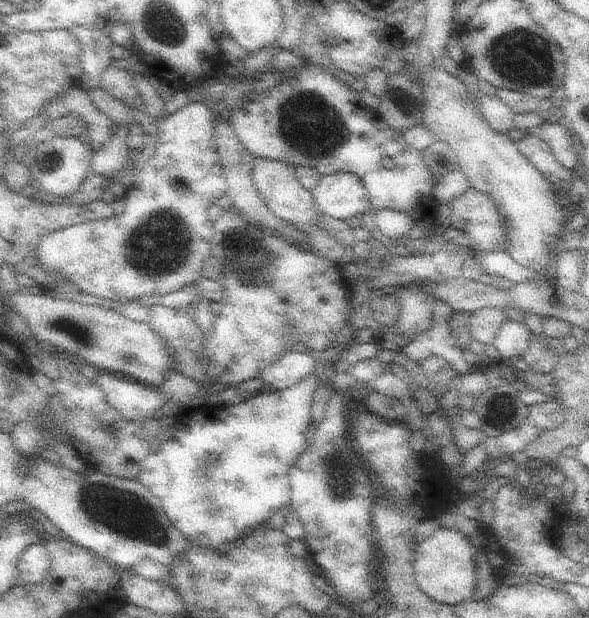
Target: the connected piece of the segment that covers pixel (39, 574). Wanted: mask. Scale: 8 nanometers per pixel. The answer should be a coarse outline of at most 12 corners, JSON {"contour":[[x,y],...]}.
{"contour":[[45,545],[30,546],[18,568],[20,583],[40,584],[50,574]]}

